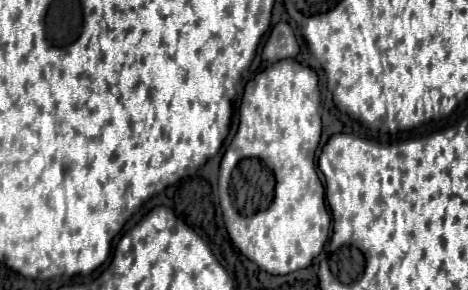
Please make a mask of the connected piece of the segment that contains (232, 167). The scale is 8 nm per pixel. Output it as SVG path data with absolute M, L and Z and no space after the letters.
M284 58L284 60L278 60L278 62L270 64L268 68L258 72L252 80L248 80L248 84L244 88L244 96L242 96L242 106L240 106L240 126L238 126L238 132L232 138L230 146L226 148L226 152L222 156L220 176L218 176L218 196L220 196L220 208L222 208L222 216L224 216L224 224L226 224L228 236L234 242L234 246L240 250L240 254L244 254L248 260L256 262L260 268L264 268L270 274L290 274L290 272L296 272L300 268L306 268L312 262L312 258L316 258L322 252L322 246L328 240L332 216L330 216L330 210L326 208L324 186L322 186L322 182L320 182L320 178L316 174L316 162L314 162L316 148L318 148L318 142L320 142L320 132L322 132L318 108L320 108L318 74L312 68L302 66L294 58Z

